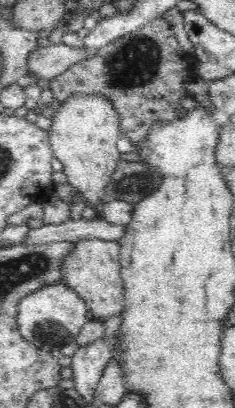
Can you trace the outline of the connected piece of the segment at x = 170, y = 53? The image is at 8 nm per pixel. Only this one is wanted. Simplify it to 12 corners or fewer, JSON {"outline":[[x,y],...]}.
{"outline":[[160,16],[52,79],[60,103],[108,96],[146,141],[193,75]]}

